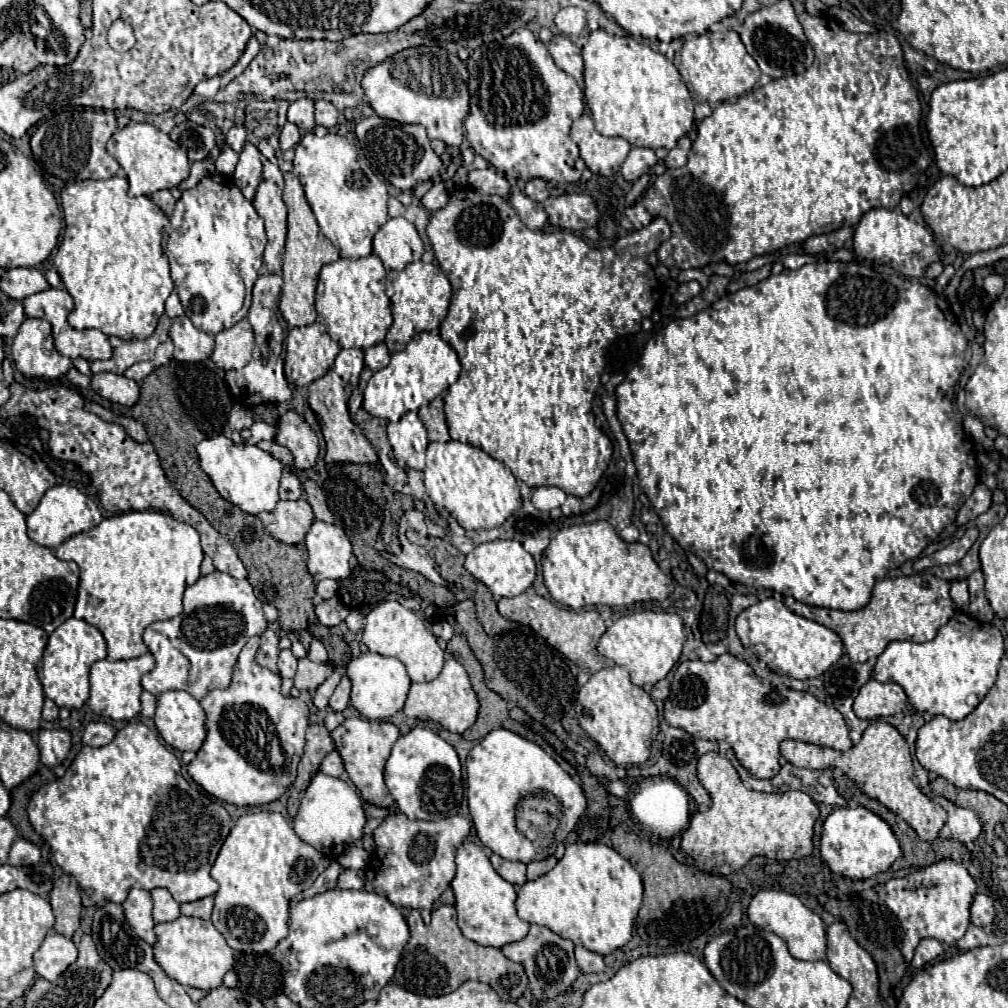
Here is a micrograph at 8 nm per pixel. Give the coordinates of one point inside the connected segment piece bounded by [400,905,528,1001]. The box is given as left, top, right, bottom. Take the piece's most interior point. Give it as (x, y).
(437, 960)

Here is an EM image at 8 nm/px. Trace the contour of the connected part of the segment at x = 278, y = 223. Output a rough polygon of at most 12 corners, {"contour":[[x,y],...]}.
{"contour":[[264,159],[262,181],[252,199],[266,221],[264,267],[282,271],[286,241],[284,179]]}

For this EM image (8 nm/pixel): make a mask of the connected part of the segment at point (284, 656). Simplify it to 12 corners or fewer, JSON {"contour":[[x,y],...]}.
{"contour":[[290,649],[278,655],[280,677],[294,677],[298,659]]}

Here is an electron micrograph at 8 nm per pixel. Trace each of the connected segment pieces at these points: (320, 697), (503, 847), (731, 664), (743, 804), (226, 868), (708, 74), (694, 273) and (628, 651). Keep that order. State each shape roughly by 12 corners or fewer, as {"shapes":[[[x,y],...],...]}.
{"shapes":[[[346,665],[336,671],[316,689],[314,705],[326,711],[334,687],[340,683]],[[508,729],[468,753],[468,807],[492,853],[530,863],[516,829],[524,795],[548,791],[562,843],[586,809],[580,785],[542,747]],[[730,653],[680,663],[664,719],[758,779],[784,739],[852,747],[840,711]],[[718,753],[700,757],[712,805],[680,847],[730,875],[756,855],[802,859],[818,807],[758,793]],[[288,793],[242,815],[210,875],[212,923],[270,953],[288,903],[328,867]],[[736,31],[688,37],[688,87],[718,103],[750,91],[758,63]],[[702,269],[681,270],[678,283],[698,281],[706,289],[709,277]],[[643,610],[614,621],[598,653],[654,685],[680,659],[677,613]]]}

